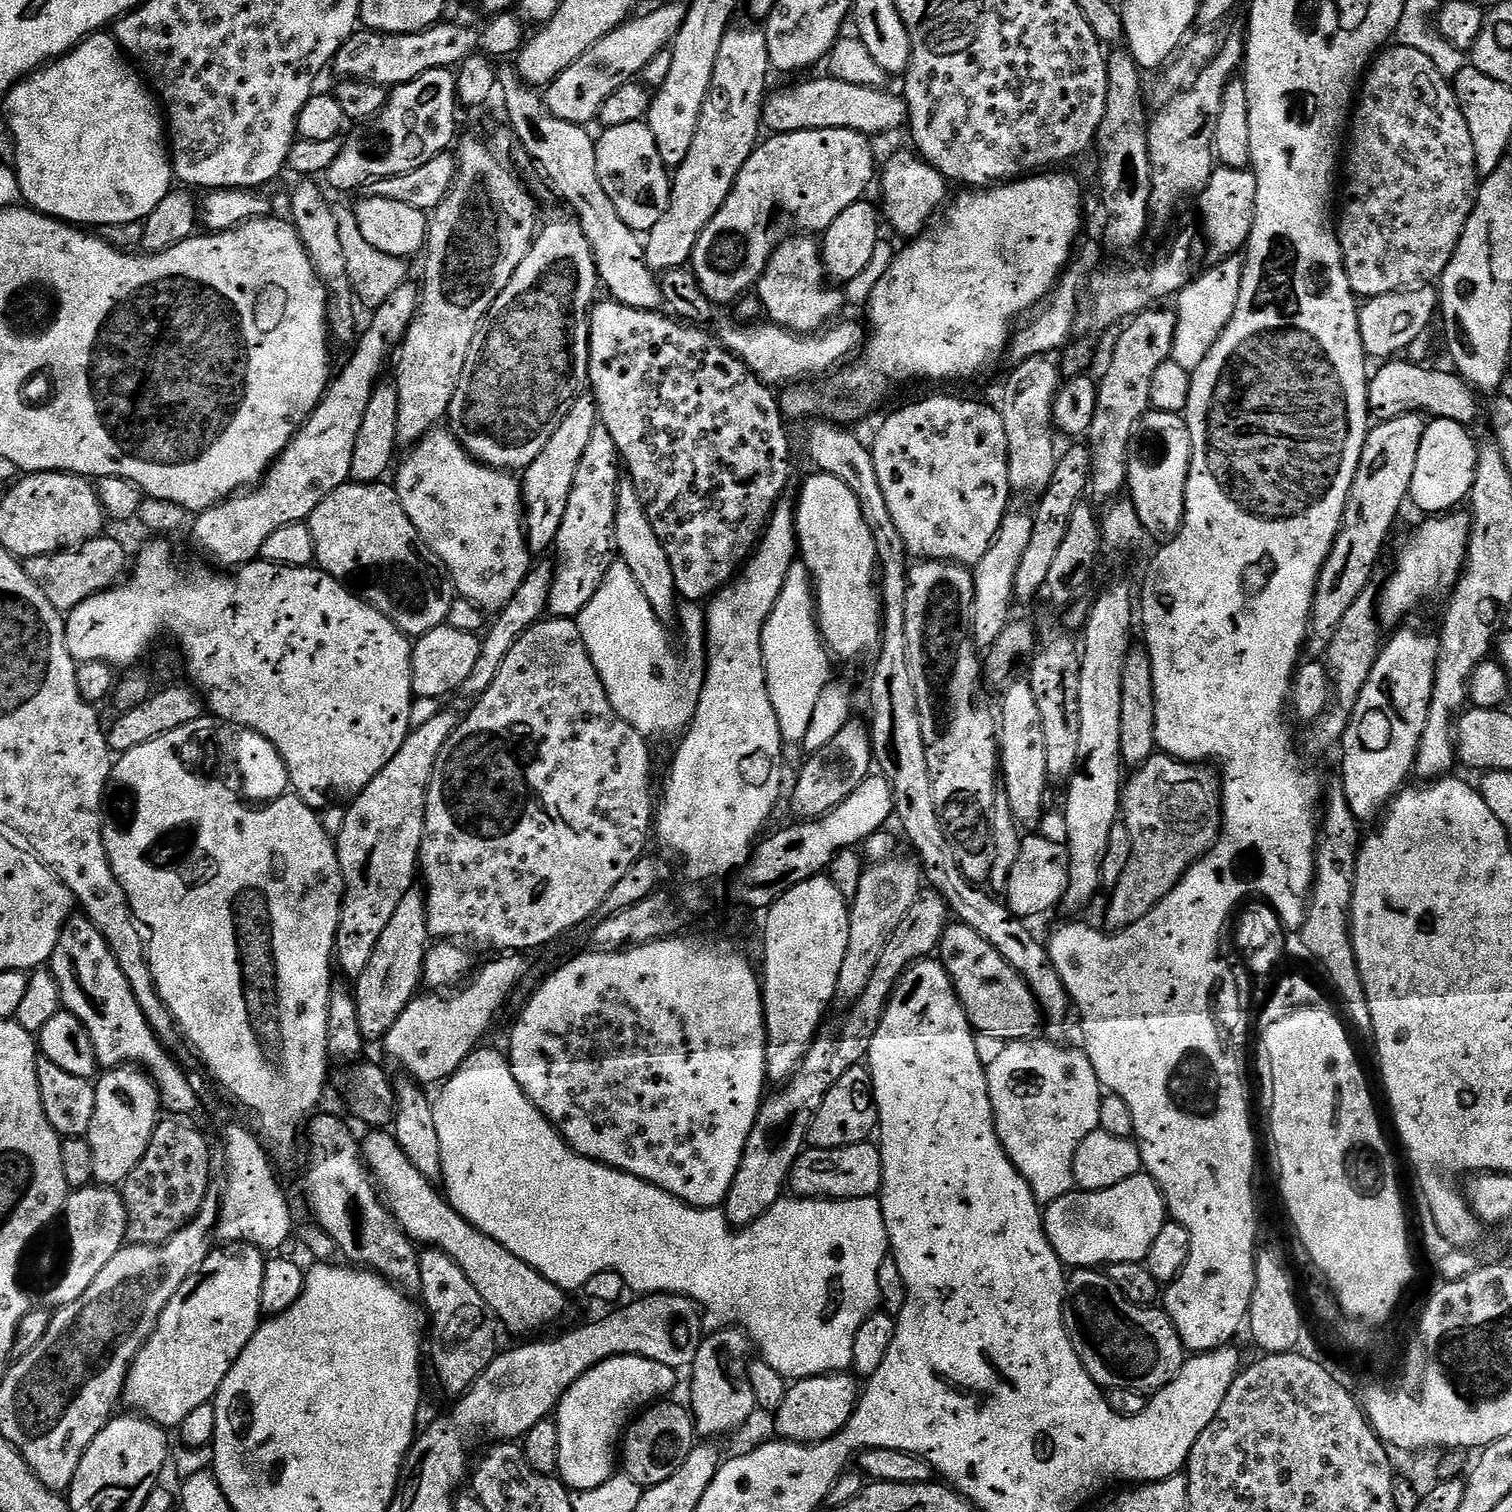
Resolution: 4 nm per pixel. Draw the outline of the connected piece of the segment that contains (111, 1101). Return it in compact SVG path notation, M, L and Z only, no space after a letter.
M136 1066L114 1068L103 1075L95 1081L94 1118L90 1121L86 1139L90 1142L90 1150L94 1150L95 1183L100 1186L120 1186L134 1166L142 1162L142 1154L146 1154L150 1138L162 1119L160 1091L151 1076Z

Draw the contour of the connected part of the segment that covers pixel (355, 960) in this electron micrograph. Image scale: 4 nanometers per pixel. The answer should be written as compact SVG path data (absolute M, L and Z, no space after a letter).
M448 710L426 722L426 726L418 726L409 732L402 750L386 764L382 771L363 788L356 799L347 805L342 830L335 837L336 853L344 870L344 905L340 911L340 921L336 931L335 963L355 982L370 963L370 954L374 954L374 946L378 946L378 938L382 938L382 930L386 930L386 922L398 910L398 902L406 898L406 890L410 890L418 880L420 867L420 847L426 826L426 804L432 775L436 769L438 758L452 737L458 725L458 716Z

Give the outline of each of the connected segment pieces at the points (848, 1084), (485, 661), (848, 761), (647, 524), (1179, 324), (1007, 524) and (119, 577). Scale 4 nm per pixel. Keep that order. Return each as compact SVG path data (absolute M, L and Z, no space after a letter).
M863 1063L855 1064L826 1094L808 1131L808 1144L814 1148L845 1148L863 1144L877 1131L880 1107L876 1104L872 1073Z
M544 562L540 566L539 564L535 565L529 571L527 578L519 587L511 602L501 609L495 617L495 620L497 620L494 626L489 627L481 643L478 666L474 666L473 673L470 674L470 678L466 680L462 689L462 696L465 696L469 702L479 700L482 694L486 694L486 690L490 690L494 678L497 677L506 656L517 642L518 637L545 617L554 580L555 565L552 562Z
M853 718L842 728L819 754L808 758L800 777L796 780L796 789L792 792L792 808L801 821L817 820L827 812L832 812L842 802L846 802L858 786L867 778L874 768L872 754L872 734L867 723Z
M631 482L621 483L616 494L616 542L619 559L630 568L630 573L642 588L642 593L646 594L646 599L658 619L663 622L670 622L672 619L675 621L678 616L678 608L676 610L678 593L674 582L674 570L648 517L644 500L636 491L635 484Z
M1239 255L1230 256L1227 260L1221 260L1211 265L1204 273L1197 275L1175 297L1174 311L1176 313L1176 329L1174 330L1174 350L1172 360L1182 366L1182 370L1195 372L1198 366L1202 366L1202 358L1210 354L1214 342L1226 330L1230 318L1234 318L1234 306L1238 306L1238 290L1242 286L1242 274L1244 273L1244 260Z
M1010 510L1004 516L1002 526L986 554L974 566L972 581L974 582L974 614L972 615L972 634L976 638L976 647L980 650L991 648L992 643L1006 630L1013 619L1012 604L1016 600L1014 594L1014 574L1018 574L1018 565L1022 563L1022 554L1026 554L1026 546L1030 543L1033 517L1024 512Z
M108 535L95 536L78 548L65 548L63 552L35 556L23 561L24 569L30 574L38 590L42 590L42 594L50 598L50 602L61 614L74 611L88 598L94 598L107 588L115 588L125 579L130 568L130 556L128 560L127 550Z

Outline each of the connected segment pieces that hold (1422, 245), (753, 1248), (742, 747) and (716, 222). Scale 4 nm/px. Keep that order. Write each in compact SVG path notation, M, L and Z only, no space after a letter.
M1388 46L1383 49L1373 59L1363 81L1362 87L1358 92L1358 99L1354 104L1354 115L1350 120L1350 144L1352 140L1352 149L1347 149L1346 164L1348 160L1348 185L1343 185L1342 196L1344 192L1344 213L1339 213L1338 216L1338 235L1340 238L1340 249L1342 250L1342 258L1344 259L1344 269L1346 270L1346 278L1352 287L1352 293L1357 298L1371 298L1373 296L1385 296L1391 292L1407 292L1413 288L1431 285L1433 282L1439 281L1441 274L1446 270L1446 266L1450 262L1450 258L1454 254L1454 250L1458 246L1458 242L1462 238L1462 230L1466 230L1466 222L1470 218L1470 214L1476 205L1476 194L1480 190L1482 177L1476 171L1476 151L1474 150L1474 138L1470 138L1470 126L1466 126L1466 118L1462 118L1462 110L1456 101L1455 87L1450 83L1449 77L1438 74L1438 66L1434 66L1434 62L1430 62L1430 58L1426 58L1426 54L1422 54L1422 50L1414 50L1413 48L1405 48L1403 46Z
M487 1046L481 1047L472 1053L470 1059L459 1072L443 1081L439 1089L440 1097L435 1097L432 1109L434 1110L434 1126L438 1126L438 1139L442 1145L442 1181L443 1191L449 1204L462 1214L466 1222L482 1230L490 1238L494 1238L510 1254L522 1258L538 1274L542 1274L550 1282L554 1282L565 1292L575 1293L575 1288L583 1289L594 1278L594 1274L603 1272L617 1272L622 1274L625 1285L632 1288L636 1294L671 1294L674 1296L687 1296L689 1300L696 1301L706 1317L707 1323L713 1329L719 1330L725 1326L735 1326L748 1333L748 1339L753 1345L760 1348L759 1355L774 1370L784 1375L785 1381L795 1382L805 1380L808 1376L826 1376L830 1372L842 1372L852 1368L852 1355L854 1354L854 1334L858 1334L858 1326L866 1322L866 1318L877 1311L882 1304L882 1275L884 1259L890 1256L890 1241L886 1222L882 1214L879 1199L867 1196L857 1200L822 1200L819 1198L782 1198L762 1218L755 1220L746 1228L733 1230L727 1216L720 1208L694 1208L684 1204L674 1194L646 1182L642 1178L632 1176L629 1172L620 1172L589 1156L578 1154L561 1136L560 1131L550 1123L530 1102L530 1098L518 1086L512 1073L509 1057L495 1052Z
M782 502L777 505L772 512L772 518L768 521L768 526L764 530L764 535L754 553L754 555L743 565L742 571L735 577L733 583L723 587L715 596L711 597L710 603L706 608L707 617L707 672L705 674L705 684L701 691L699 708L696 717L692 720L690 727L683 733L684 741L680 744L680 749L676 752L676 757L672 760L672 769L668 772L668 781L664 784L664 805L659 805L658 811L654 816L654 832L660 835L660 840L673 852L680 856L684 863L684 872L692 880L712 880L715 876L731 877L740 871L749 860L757 847L758 841L765 835L764 827L768 824L768 819L776 812L776 803L780 800L780 791L784 784L780 781L780 775L784 772L784 748L786 742L782 738L782 730L778 726L778 714L770 694L768 693L768 679L764 670L764 627L782 594L782 586L790 574L790 566L798 560L798 541L796 539L796 514L791 503Z
M815 128L812 131L794 131L794 132L781 132L775 133L770 137L767 137L760 145L757 145L755 151L752 152L750 158L743 164L743 168L740 171L740 177L736 180L736 184L732 187L732 192L728 196L728 201L722 206L722 210L718 210L718 214L714 214L714 218L706 226L706 230L702 230L702 234L698 238L698 242L694 246L692 251L692 259L690 261L690 267L692 273L698 278L700 283L700 289L706 294L706 298L710 298L710 302L717 306L723 306L723 304L732 304L735 305L737 301L741 299L745 294L751 293L748 292L757 287L762 278L762 274L768 268L768 263L772 257L773 252L776 251L778 247L778 239L772 233L772 211L775 208L781 208L784 212L789 212L792 215L792 220L794 223L800 227L800 230L803 230L808 234L823 234L823 232L831 226L836 218L844 210L850 206L861 203L865 199L864 196L868 192L868 187L872 184L872 179L877 179L878 176L878 164L876 168L876 156L874 154L874 148L872 146L873 141L861 134L858 131L852 131L849 128L843 128L842 130L818 130Z

